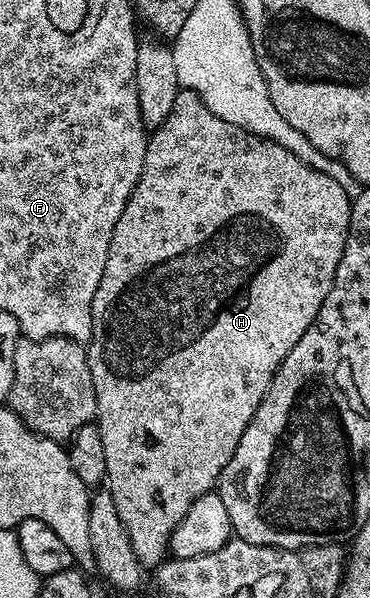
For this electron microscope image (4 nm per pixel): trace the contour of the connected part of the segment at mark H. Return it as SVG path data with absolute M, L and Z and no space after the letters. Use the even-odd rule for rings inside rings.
M180 88L177 99L173 99L173 107L169 110L165 123L161 123L148 136L145 163L141 167L137 187L133 187L133 191L129 195L129 203L125 203L125 211L121 211L121 219L117 219L117 227L113 227L113 239L109 239L109 255L105 259L105 271L101 275L101 283L93 295L91 339L85 345L89 359L89 375L93 375L93 391L97 395L95 415L101 431L101 444L105 447L105 471L107 472L105 489L106 492L113 495L113 503L117 503L117 515L121 515L121 523L125 523L125 531L129 531L129 543L133 543L133 551L137 555L140 565L158 567L164 563L177 523L181 523L181 519L185 519L185 515L194 501L201 499L201 495L212 492L218 486L221 471L225 471L225 463L229 463L229 459L233 459L233 451L237 451L237 443L241 443L241 435L245 435L245 427L249 427L261 399L269 391L269 383L273 379L273 375L278 371L285 355L289 355L289 351L293 351L293 347L297 347L297 339L301 339L301 335L305 335L305 331L309 331L313 319L317 319L317 311L321 311L321 303L325 303L325 299L333 287L333 279L337 275L337 267L341 264L341 255L345 251L345 239L351 218L351 203L349 195L345 195L345 191L341 187L341 183L337 183L337 179L329 179L329 175L321 175L321 171L301 163L301 159L297 159L297 155L293 155L293 151L285 151L285 147L281 147L277 143L267 141L264 137L258 137L252 133L246 133L241 127L233 127L233 123L225 123L225 119L213 115L213 111L209 111L209 107L205 107L202 99L191 89Z

